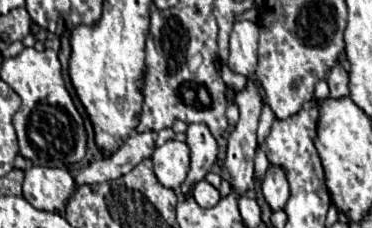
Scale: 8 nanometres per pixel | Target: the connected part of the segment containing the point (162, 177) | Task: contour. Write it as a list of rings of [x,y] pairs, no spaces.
[[[167,141],[153,153],[153,169],[161,185],[179,189],[189,171],[189,147],[181,141]]]

